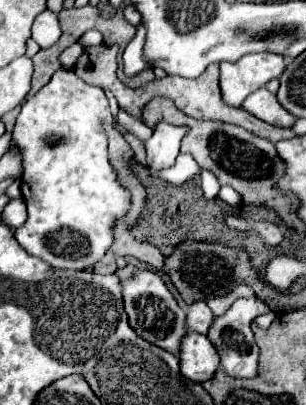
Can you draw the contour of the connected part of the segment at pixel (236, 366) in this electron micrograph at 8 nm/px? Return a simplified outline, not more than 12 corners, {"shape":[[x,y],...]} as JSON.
{"shape":[[257,296],[215,316],[207,336],[233,378],[257,374],[251,320],[271,308]]}

